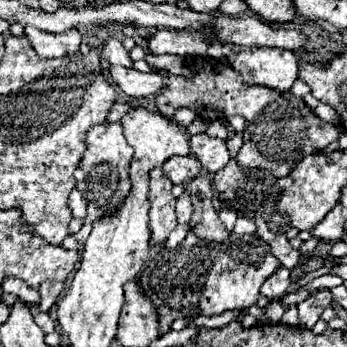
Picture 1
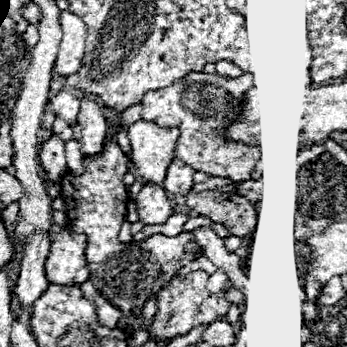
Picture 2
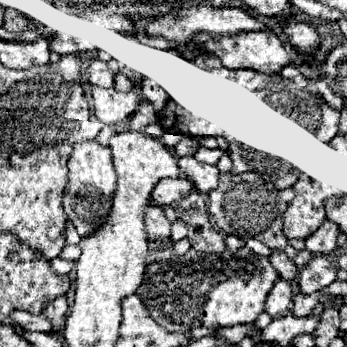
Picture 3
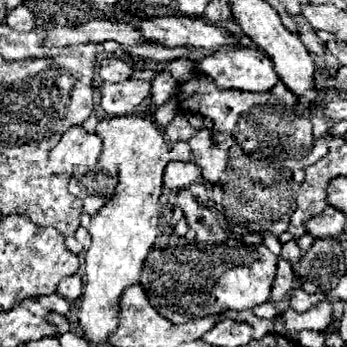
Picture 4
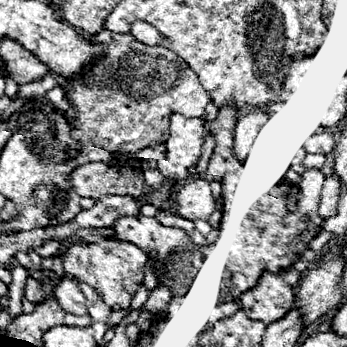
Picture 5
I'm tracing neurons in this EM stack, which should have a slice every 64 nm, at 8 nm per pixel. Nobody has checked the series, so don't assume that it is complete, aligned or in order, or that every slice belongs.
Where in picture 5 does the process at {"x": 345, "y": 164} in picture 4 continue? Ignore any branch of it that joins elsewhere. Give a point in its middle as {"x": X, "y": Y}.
{"x": 113, "y": 270}

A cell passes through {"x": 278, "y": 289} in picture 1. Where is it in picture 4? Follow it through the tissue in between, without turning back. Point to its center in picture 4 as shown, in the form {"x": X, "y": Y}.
{"x": 285, "y": 285}

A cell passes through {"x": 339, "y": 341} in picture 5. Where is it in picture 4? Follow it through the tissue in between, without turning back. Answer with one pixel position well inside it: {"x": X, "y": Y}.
{"x": 345, "y": 25}

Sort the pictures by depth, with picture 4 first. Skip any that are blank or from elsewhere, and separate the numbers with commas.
4, 3, 1, 2, 5

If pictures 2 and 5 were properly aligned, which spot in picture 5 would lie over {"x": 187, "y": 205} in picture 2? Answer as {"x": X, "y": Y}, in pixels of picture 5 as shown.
{"x": 154, "y": 191}

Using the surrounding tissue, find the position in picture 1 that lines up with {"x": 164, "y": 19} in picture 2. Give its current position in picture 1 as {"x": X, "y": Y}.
{"x": 22, "y": 151}

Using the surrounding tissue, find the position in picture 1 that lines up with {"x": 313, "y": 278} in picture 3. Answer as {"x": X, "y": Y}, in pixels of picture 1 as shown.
{"x": 310, "y": 262}

